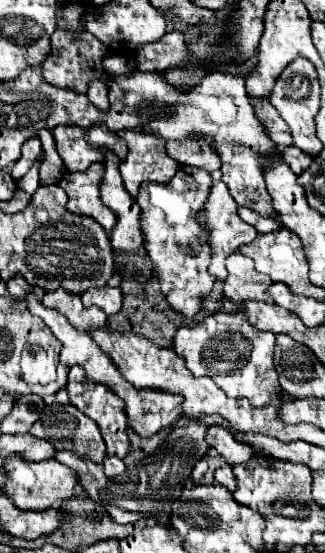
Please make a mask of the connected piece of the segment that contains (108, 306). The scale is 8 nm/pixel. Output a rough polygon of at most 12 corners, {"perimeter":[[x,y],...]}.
{"perimeter":[[118,286],[90,288],[84,306],[98,306],[112,316],[122,308]]}

